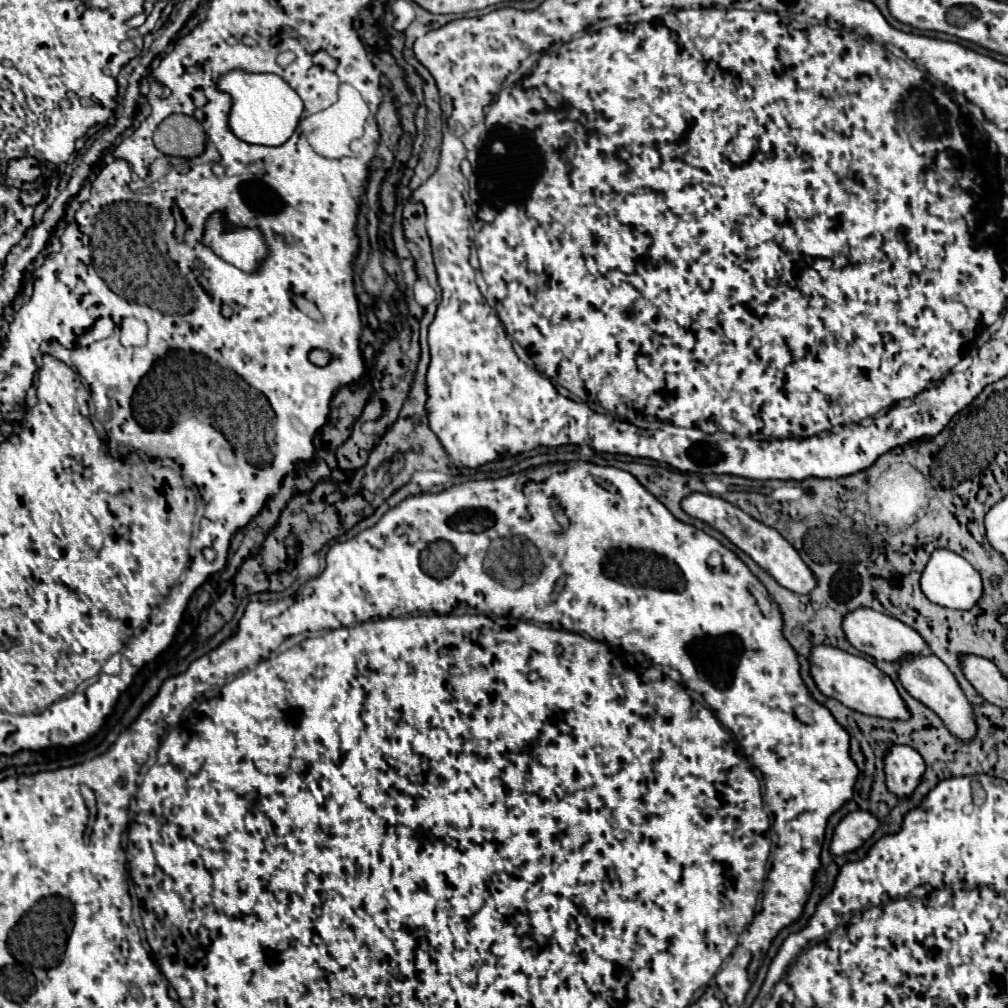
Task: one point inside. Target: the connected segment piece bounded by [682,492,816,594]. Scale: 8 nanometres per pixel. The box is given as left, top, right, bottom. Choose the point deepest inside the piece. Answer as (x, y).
(775, 556)

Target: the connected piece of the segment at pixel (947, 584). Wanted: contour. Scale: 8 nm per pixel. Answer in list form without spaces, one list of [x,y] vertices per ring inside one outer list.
[[[938,548],[932,552],[932,556],[922,572],[920,588],[930,602],[944,606],[944,608],[958,608],[958,610],[972,608],[978,602],[978,598],[982,596],[980,574],[972,568],[970,562],[966,562],[962,556],[958,556],[952,550],[946,550],[946,548]]]

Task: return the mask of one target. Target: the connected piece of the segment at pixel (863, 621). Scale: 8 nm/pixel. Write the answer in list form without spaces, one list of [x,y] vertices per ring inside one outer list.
[[[856,608],[842,616],[842,630],[846,640],[860,652],[872,656],[874,660],[886,660],[886,662],[898,662],[906,654],[930,654],[930,648],[920,638],[920,634],[900,620],[880,614],[870,608]]]

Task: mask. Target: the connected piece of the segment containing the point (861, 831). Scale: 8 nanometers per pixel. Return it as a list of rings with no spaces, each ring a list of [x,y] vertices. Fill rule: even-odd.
[[[866,810],[850,812],[836,826],[832,844],[830,844],[830,852],[836,856],[842,856],[846,852],[860,848],[864,844],[864,840],[874,834],[876,828],[878,828],[878,820],[870,812],[866,812]]]

